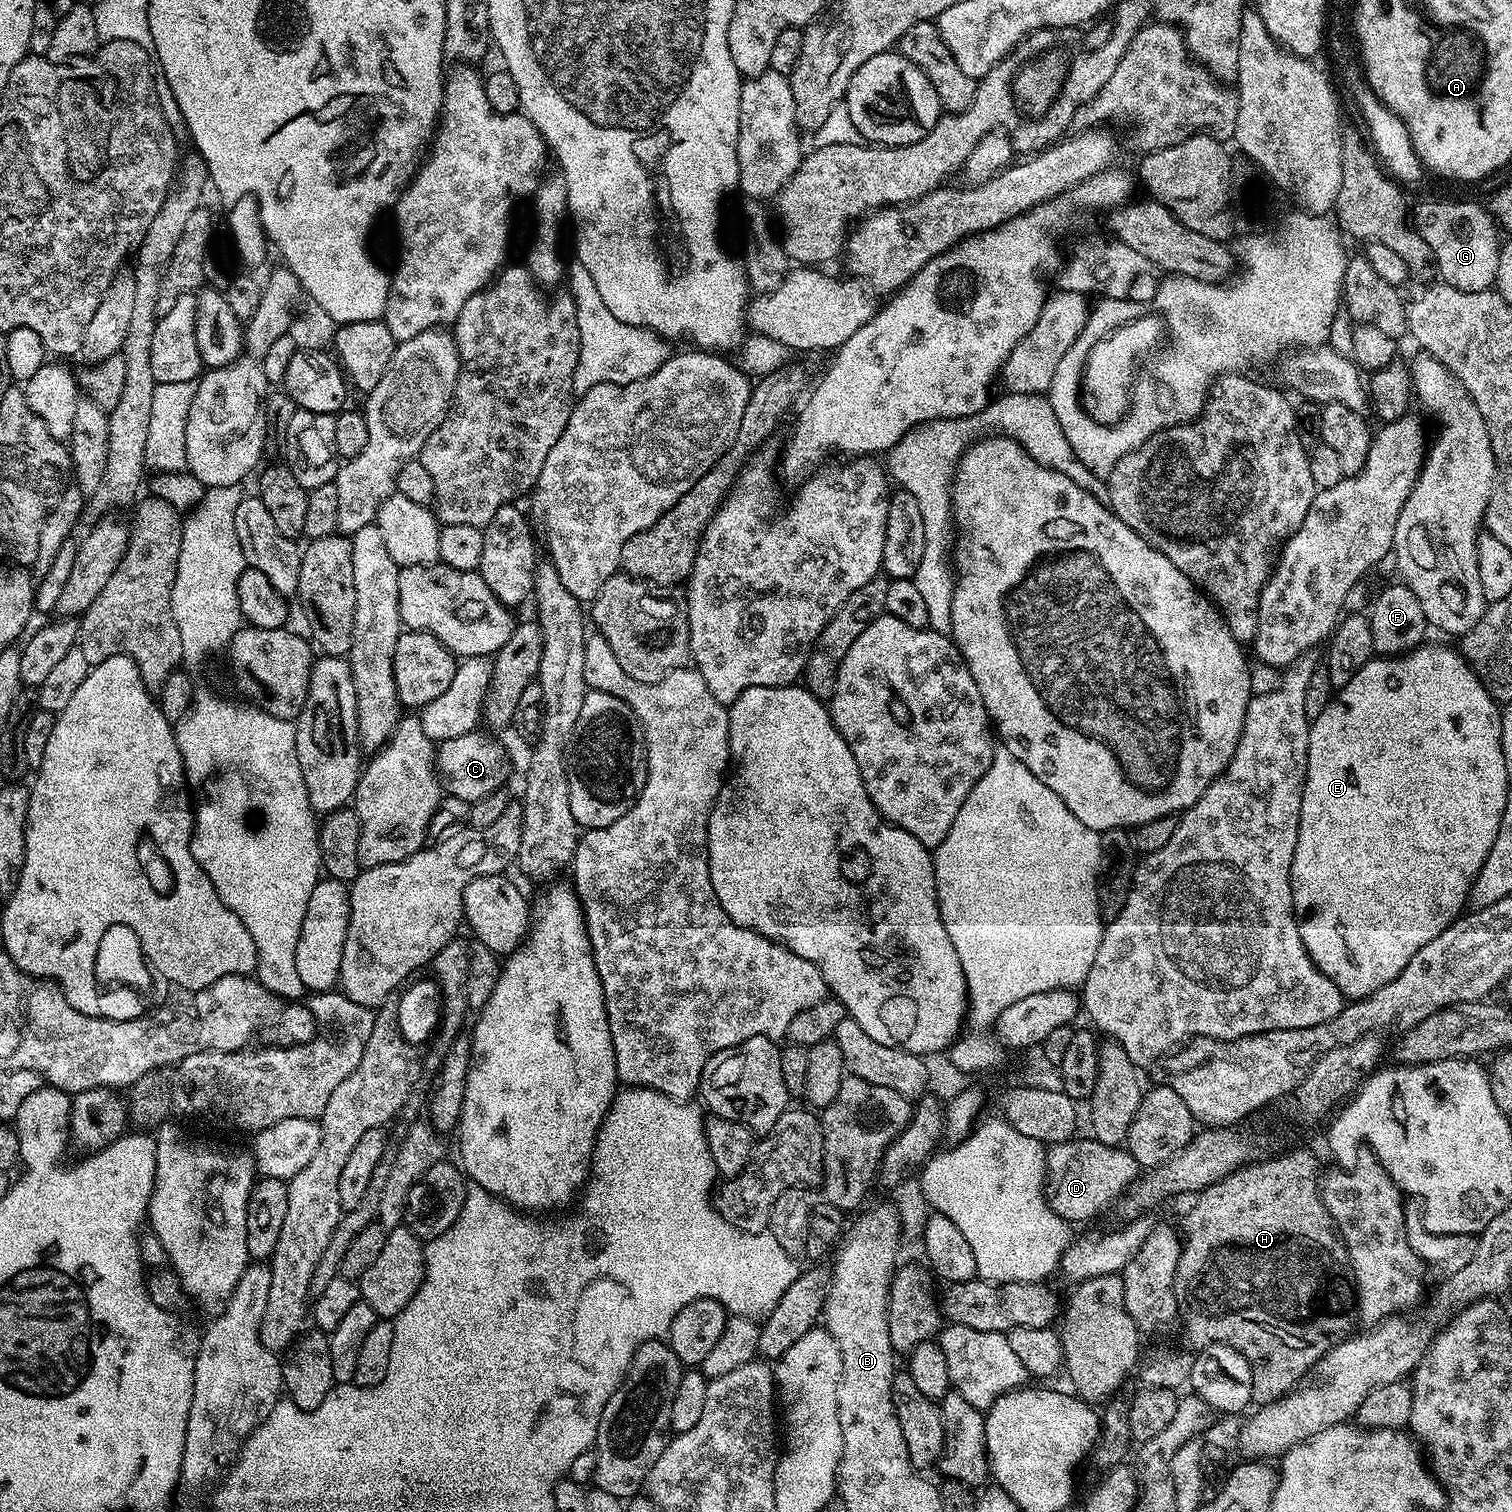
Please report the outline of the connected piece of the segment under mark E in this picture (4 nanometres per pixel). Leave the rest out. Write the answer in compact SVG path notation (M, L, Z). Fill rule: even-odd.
M1425 642L1420 647L1413 648L1411 652L1405 652L1403 656L1371 658L1354 674L1354 678L1351 678L1344 688L1339 689L1333 695L1326 710L1322 710L1322 714L1318 714L1318 718L1311 721L1308 729L1308 765L1302 790L1302 814L1298 822L1298 846L1294 846L1294 862L1292 863L1292 909L1296 915L1298 930L1302 934L1302 942L1306 946L1308 956L1318 966L1318 970L1326 974L1326 978L1330 978L1330 982L1334 982L1334 986L1338 986L1340 993L1349 1001L1360 1000L1363 996L1369 996L1382 990L1382 986L1386 986L1388 982L1394 982L1394 978L1402 974L1402 970L1408 967L1410 958L1414 958L1414 954L1418 954L1418 950L1422 950L1426 942L1438 938L1442 930L1446 930L1459 918L1465 911L1464 903L1466 905L1469 903L1472 885L1476 883L1478 874L1482 870L1482 862L1486 862L1486 854L1490 854L1490 846L1494 846L1494 838L1498 838L1498 826L1506 810L1506 794L1510 791L1510 777L1506 774L1506 758L1502 754L1502 708L1486 690L1484 681L1477 676L1471 664L1461 656L1455 647L1452 648L1447 648L1444 644Z

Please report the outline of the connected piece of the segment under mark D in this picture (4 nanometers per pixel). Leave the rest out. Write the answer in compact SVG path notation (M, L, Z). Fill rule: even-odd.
M1073 1138L1047 1149L1046 1192L1052 1209L1063 1220L1092 1220L1099 1212L1115 1205L1128 1186L1141 1175L1142 1169L1123 1147L1111 1148L1091 1138Z

